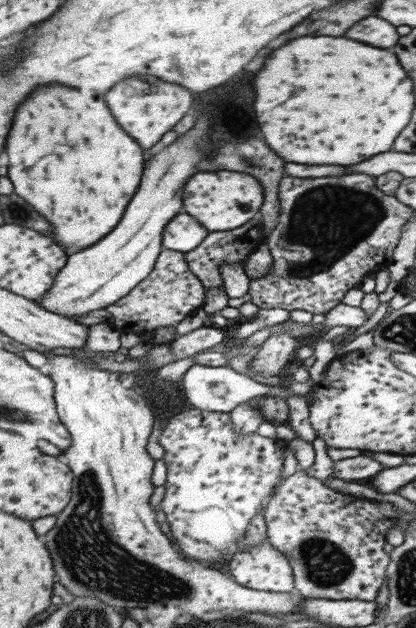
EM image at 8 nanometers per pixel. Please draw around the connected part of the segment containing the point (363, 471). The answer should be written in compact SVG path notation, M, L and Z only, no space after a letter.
M365 455L335 460L332 462L333 478L344 481L362 482L371 478L375 473L383 470L383 466L377 461Z

